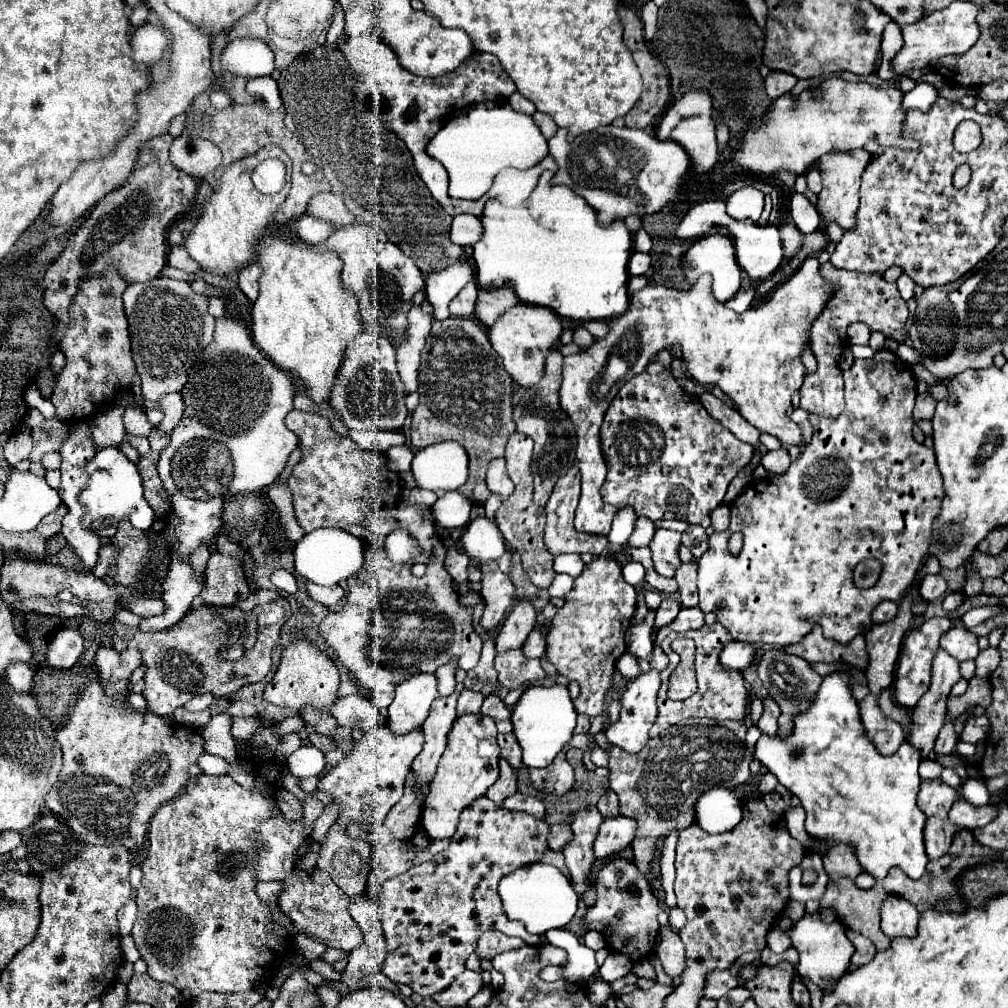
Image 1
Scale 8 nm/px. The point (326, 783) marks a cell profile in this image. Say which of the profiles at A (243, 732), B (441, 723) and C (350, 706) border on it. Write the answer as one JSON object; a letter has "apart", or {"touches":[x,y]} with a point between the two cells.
{"A":"apart","B":{"touches":[422,747]},"C":{"touches":[374,728]}}

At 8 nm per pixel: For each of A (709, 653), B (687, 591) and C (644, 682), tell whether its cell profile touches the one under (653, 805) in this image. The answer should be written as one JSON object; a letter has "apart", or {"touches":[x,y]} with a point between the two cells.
{"A":{"touches":[672,726]},"B":"apart","C":{"touches":[629,751]}}

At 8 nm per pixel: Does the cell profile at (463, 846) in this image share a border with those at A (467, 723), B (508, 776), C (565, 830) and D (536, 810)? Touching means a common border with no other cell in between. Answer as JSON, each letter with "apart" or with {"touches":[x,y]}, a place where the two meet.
{"A":{"touches":[461,813]},"B":{"touches":[492,800]},"C":{"touches":[547,836]},"D":{"touches":[522,811]}}

